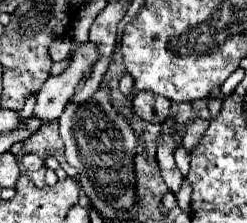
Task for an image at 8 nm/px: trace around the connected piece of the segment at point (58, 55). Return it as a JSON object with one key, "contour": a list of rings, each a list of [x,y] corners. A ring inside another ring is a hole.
{"contour":[[[63,36],[63,38],[57,38],[57,40],[54,40],[49,48],[49,55],[52,61],[60,62],[67,58],[70,47],[71,40],[67,37]]]}

